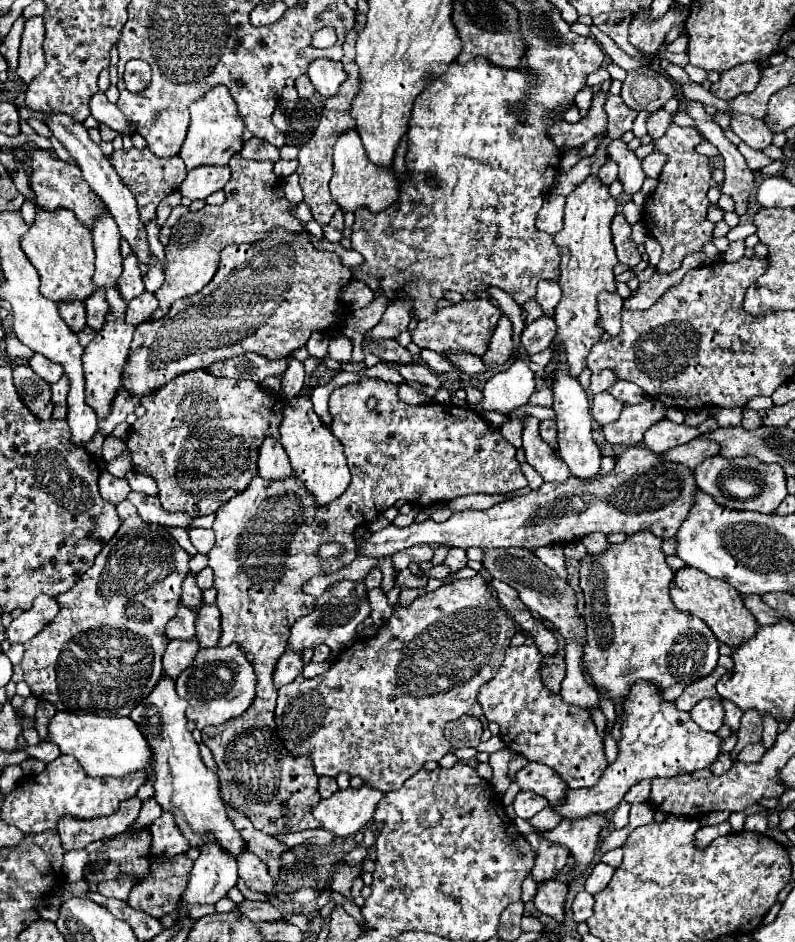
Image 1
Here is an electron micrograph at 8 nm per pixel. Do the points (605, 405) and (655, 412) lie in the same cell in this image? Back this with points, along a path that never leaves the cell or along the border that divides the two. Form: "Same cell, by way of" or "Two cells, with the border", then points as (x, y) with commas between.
Two cells, with the border (602, 427), (609, 425), (614, 421), (617, 421), (620, 418), (620, 415), (623, 413), (625, 406)

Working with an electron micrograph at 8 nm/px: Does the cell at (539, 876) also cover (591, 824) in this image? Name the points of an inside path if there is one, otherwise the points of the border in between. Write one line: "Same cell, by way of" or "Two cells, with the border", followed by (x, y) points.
Two cells, with the border (557, 841), (559, 844), (565, 845), (570, 850), (571, 861)

